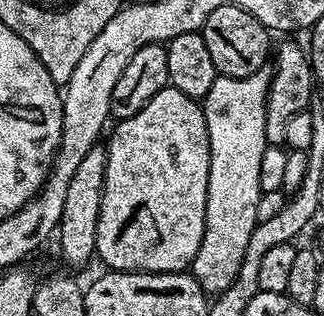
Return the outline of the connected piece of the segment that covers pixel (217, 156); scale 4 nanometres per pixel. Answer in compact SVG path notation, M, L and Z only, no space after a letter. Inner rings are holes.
M264 69L249 77L225 77L219 75L213 81L213 89L201 100L205 125L209 133L209 185L207 186L207 208L205 209L205 233L199 246L197 257L191 263L189 273L201 285L209 297L220 295L237 277L241 261L245 261L245 249L249 246L249 237L260 218L259 199L261 192L261 153L265 153L268 141L265 137L265 105L271 88L271 71Z

